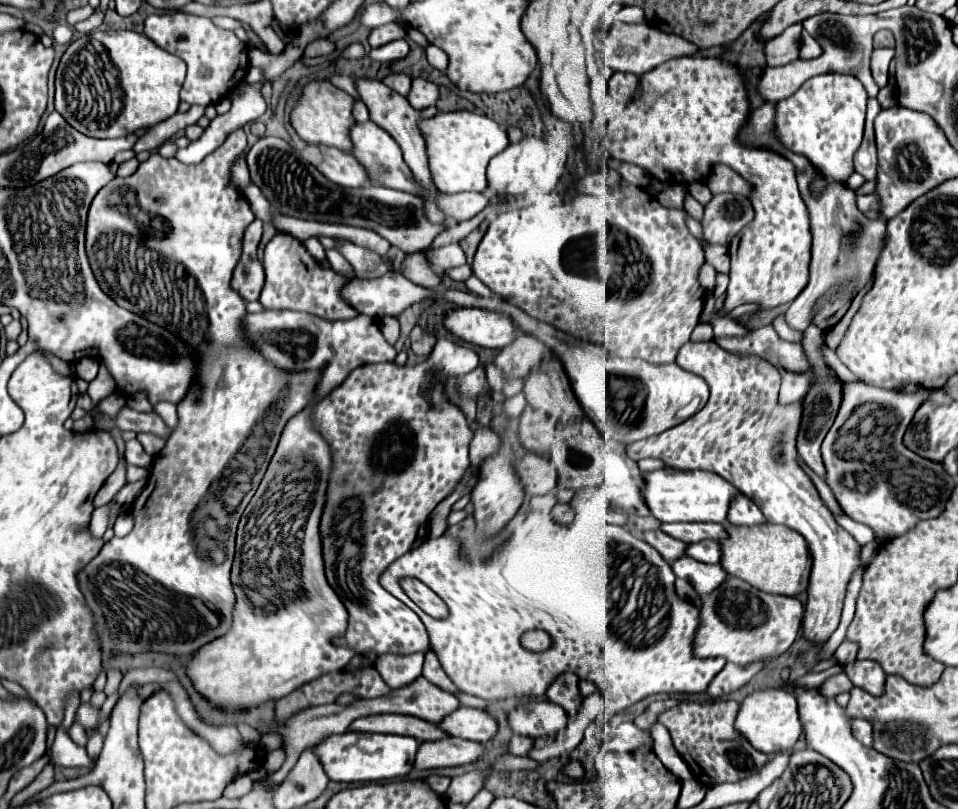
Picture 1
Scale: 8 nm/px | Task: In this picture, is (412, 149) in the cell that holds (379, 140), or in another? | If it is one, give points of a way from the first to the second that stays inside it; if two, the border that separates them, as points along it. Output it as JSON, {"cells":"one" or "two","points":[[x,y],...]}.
{"cells":"two","points":[[371,119],[381,126],[383,130],[389,132],[401,147],[404,161],[411,169],[414,181],[420,186],[421,191],[420,195],[418,195]]}

